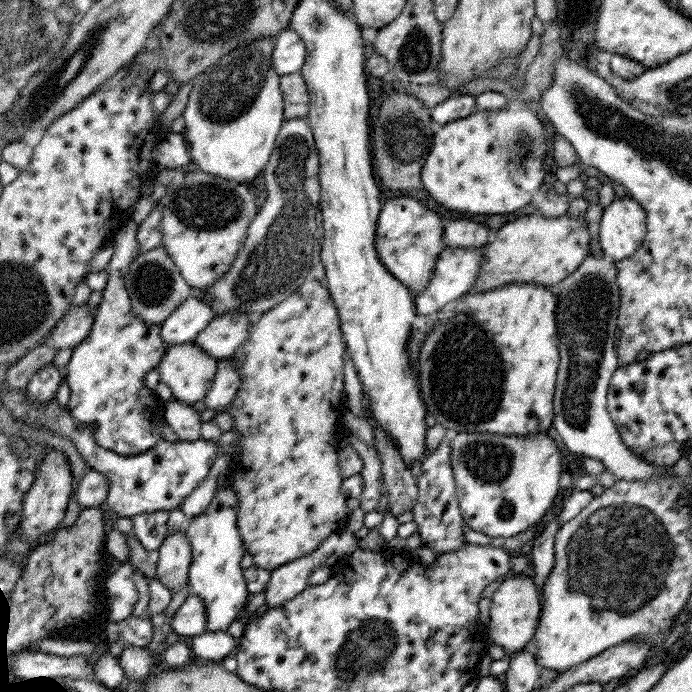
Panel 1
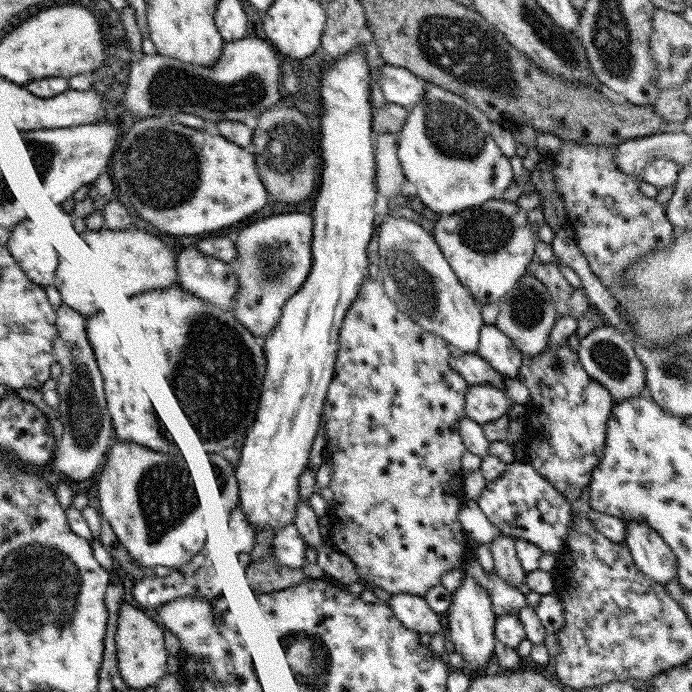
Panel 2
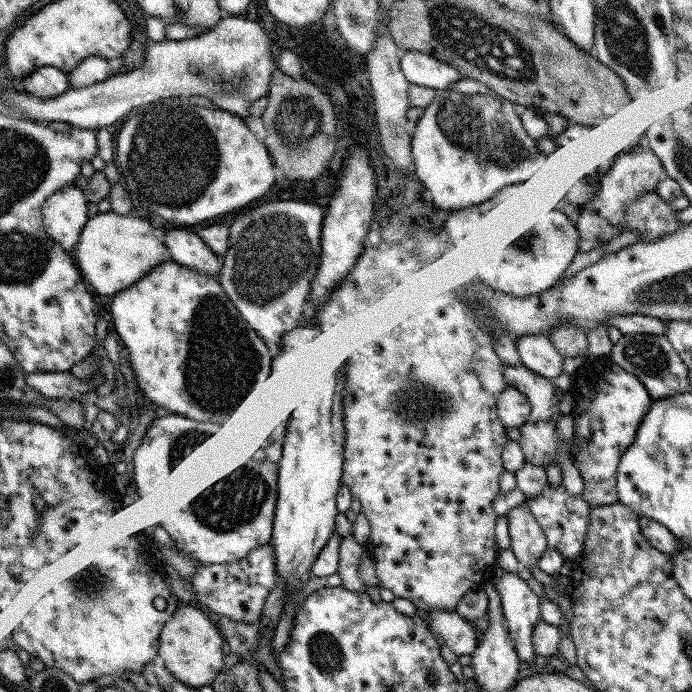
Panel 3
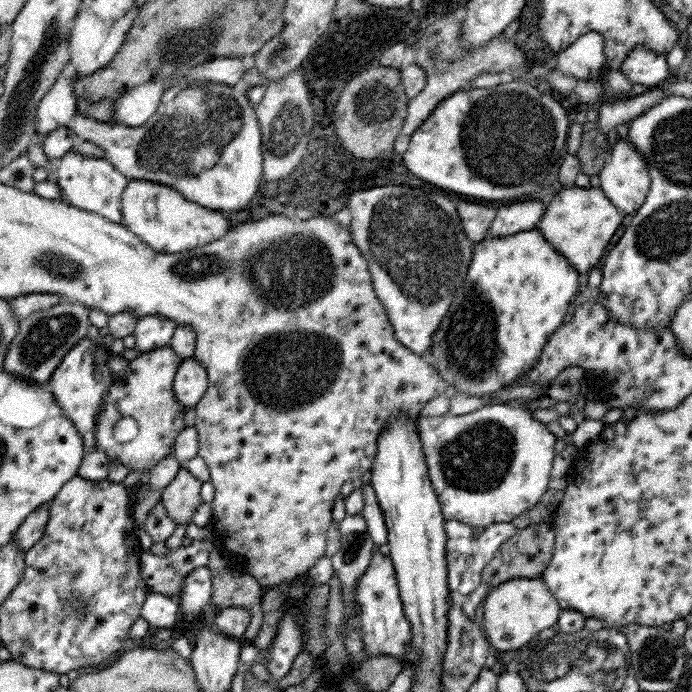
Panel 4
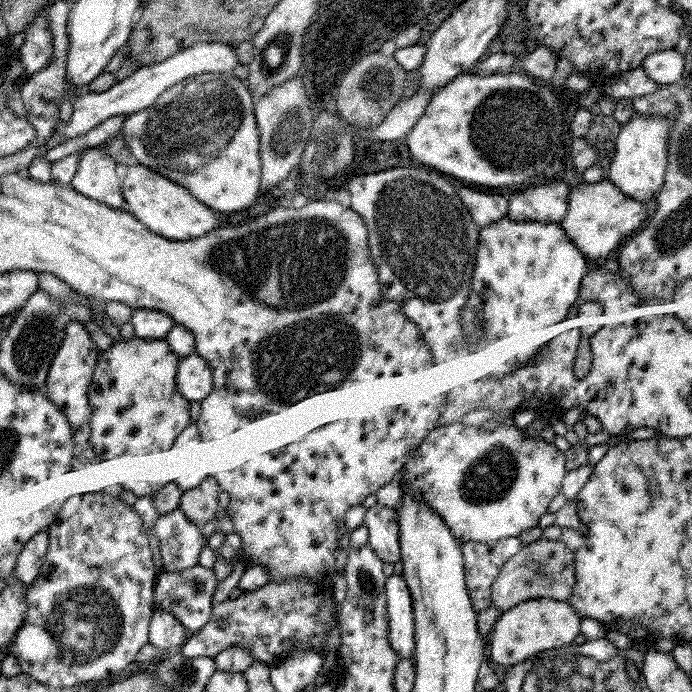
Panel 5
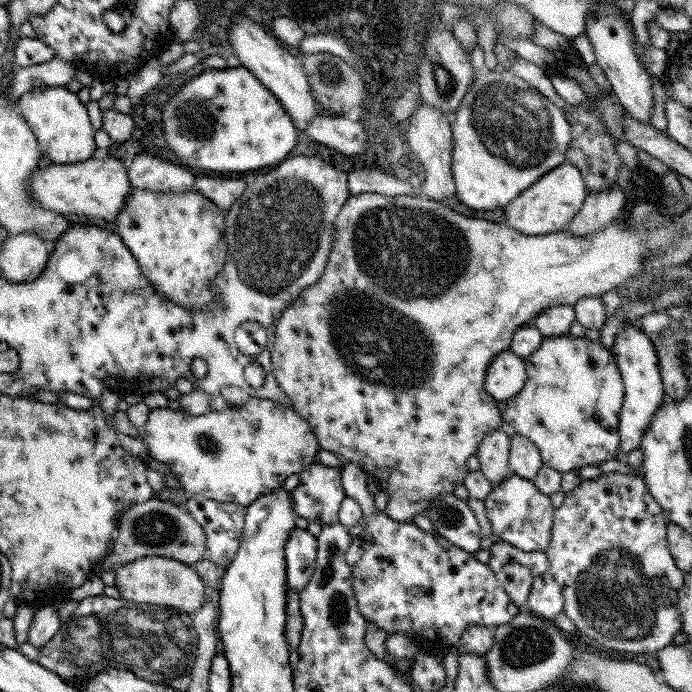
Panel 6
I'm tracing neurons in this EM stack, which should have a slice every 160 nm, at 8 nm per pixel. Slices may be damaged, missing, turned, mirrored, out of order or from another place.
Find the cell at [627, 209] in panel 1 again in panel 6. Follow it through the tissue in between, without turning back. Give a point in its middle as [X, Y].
[62, 125]

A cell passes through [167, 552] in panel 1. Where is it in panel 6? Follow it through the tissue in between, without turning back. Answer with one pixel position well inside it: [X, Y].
[494, 454]

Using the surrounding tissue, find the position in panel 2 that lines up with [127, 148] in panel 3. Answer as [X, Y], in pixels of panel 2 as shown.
[116, 158]

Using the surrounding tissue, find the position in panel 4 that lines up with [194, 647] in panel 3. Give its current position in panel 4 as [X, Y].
[513, 612]

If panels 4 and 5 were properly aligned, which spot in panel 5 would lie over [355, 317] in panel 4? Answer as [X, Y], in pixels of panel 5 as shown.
[360, 309]

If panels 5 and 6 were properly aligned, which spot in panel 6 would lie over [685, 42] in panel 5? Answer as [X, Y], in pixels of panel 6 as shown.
[23, 27]

